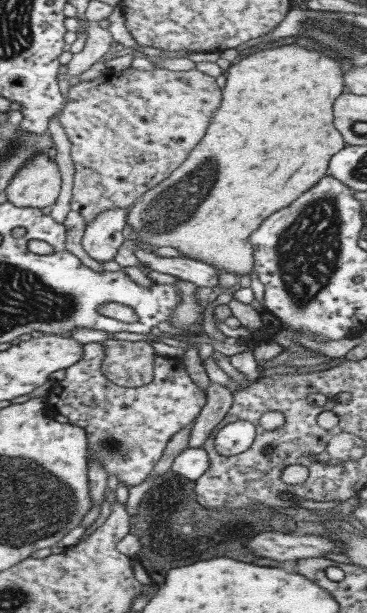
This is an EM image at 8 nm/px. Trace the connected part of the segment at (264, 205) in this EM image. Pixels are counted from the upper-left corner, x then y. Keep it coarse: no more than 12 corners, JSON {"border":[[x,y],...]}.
{"border":[[299,43],[224,73],[202,141],[126,239],[253,270],[249,238],[346,144],[340,62]]}

